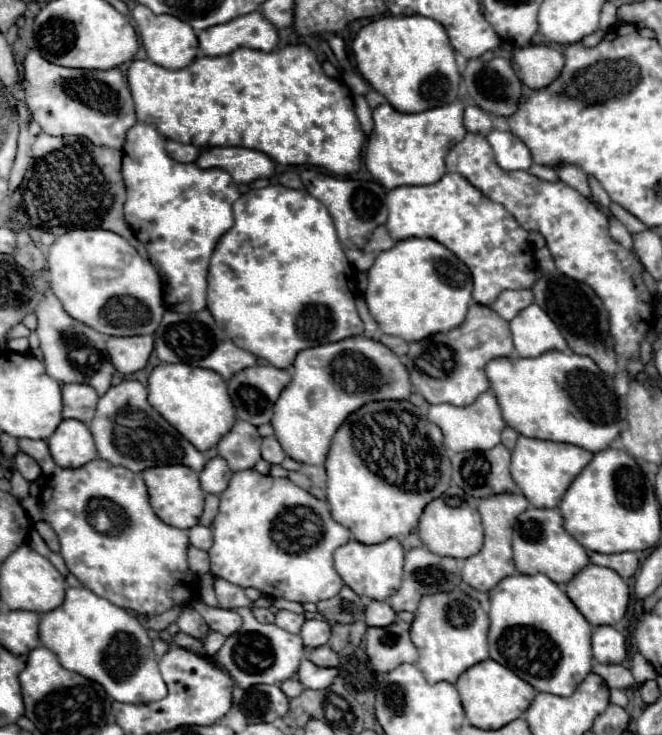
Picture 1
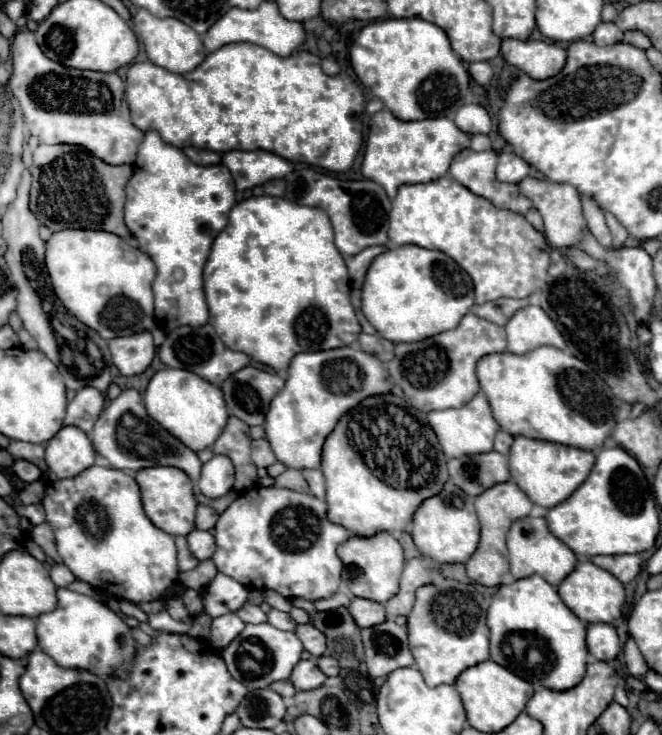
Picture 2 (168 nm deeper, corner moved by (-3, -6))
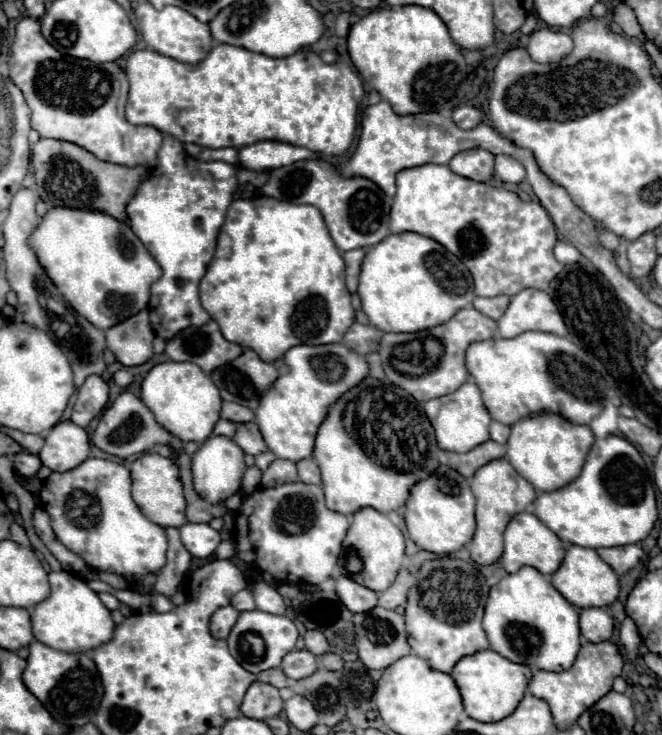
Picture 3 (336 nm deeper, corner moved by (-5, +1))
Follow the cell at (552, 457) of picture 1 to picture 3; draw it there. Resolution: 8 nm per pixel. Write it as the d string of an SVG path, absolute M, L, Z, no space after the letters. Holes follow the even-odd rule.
M538 412L512 424L512 432L506 444L506 456L514 470L522 478L526 478L538 492L550 492L552 488L562 488L580 474L592 440L594 434L588 426L574 424L554 412Z

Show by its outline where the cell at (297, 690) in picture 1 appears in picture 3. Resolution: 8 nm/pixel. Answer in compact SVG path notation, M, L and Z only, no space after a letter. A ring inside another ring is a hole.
M270 668L268 672L260 672L258 680L260 680L260 682L268 682L268 684L272 684L272 686L276 686L276 688L288 686L288 678L284 676L284 672L282 672L280 668Z

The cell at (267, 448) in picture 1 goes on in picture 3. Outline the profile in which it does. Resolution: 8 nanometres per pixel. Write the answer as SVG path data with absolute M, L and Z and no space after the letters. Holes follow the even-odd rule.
M244 422L244 424L238 424L236 426L236 434L234 434L234 440L236 444L246 452L246 454L262 454L266 448L264 444L264 438L260 436L260 430L254 422Z

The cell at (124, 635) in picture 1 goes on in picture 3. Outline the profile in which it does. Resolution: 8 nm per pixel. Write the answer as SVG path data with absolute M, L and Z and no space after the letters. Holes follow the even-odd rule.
M50 572L50 596L34 606L32 610L32 630L34 638L42 644L62 650L62 652L88 652L112 638L114 622L108 608L100 602L98 594L88 588L88 584L72 572Z

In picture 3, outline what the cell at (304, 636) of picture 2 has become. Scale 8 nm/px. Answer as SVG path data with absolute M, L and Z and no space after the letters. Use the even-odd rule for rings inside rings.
M308 630L304 634L304 642L306 642L306 650L310 650L316 656L322 656L328 652L328 642L326 642L326 636L322 632Z

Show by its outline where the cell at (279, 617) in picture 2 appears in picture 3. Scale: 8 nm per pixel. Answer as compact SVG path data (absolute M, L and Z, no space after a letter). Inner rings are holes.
M256 582L256 586L252 588L252 596L254 596L256 608L262 612L270 612L270 614L284 614L286 612L286 604L284 604L282 596L266 582Z

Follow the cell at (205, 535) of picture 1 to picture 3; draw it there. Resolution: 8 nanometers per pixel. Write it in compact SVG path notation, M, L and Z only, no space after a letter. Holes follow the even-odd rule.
M186 522L180 528L180 538L186 550L194 558L202 558L202 560L212 556L216 546L222 542L220 532L210 528L210 524L192 524L192 522Z

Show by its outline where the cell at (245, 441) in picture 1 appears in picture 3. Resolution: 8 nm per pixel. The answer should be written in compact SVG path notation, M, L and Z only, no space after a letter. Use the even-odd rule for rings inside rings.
M232 402L222 404L220 416L230 420L230 422L252 422L254 420L254 412L250 408L244 408L244 406L232 404Z

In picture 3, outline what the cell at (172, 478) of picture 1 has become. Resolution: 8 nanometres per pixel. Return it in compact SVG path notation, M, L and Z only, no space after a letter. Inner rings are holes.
M144 454L130 464L130 474L132 474L132 498L150 522L162 528L164 526L180 528L182 524L186 524L186 514L184 514L186 500L182 494L180 472L170 458L164 458L160 454Z

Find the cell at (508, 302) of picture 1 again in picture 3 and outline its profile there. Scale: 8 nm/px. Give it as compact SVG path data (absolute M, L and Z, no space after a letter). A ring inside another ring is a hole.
M494 296L494 298L474 298L474 308L486 316L490 316L492 320L498 320L504 310L508 308L510 298L508 296Z

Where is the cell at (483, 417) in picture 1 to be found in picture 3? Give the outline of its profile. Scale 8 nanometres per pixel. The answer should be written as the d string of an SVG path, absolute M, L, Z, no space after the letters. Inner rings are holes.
M464 382L456 392L428 400L424 404L424 412L430 420L430 424L434 426L436 432L436 442L440 444L442 450L450 450L450 452L468 452L472 450L476 444L482 444L484 440L490 438L488 434L488 426L492 422L488 410L482 404L482 396L480 390L474 382Z

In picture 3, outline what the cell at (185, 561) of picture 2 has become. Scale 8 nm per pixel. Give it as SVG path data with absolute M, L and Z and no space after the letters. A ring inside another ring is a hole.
M166 528L166 536L168 536L168 552L166 552L166 564L164 568L160 568L158 572L154 572L156 582L154 582L154 590L164 594L164 596L172 596L178 588L178 584L182 582L184 574L190 568L190 552L182 546L180 542L180 534L176 528Z

